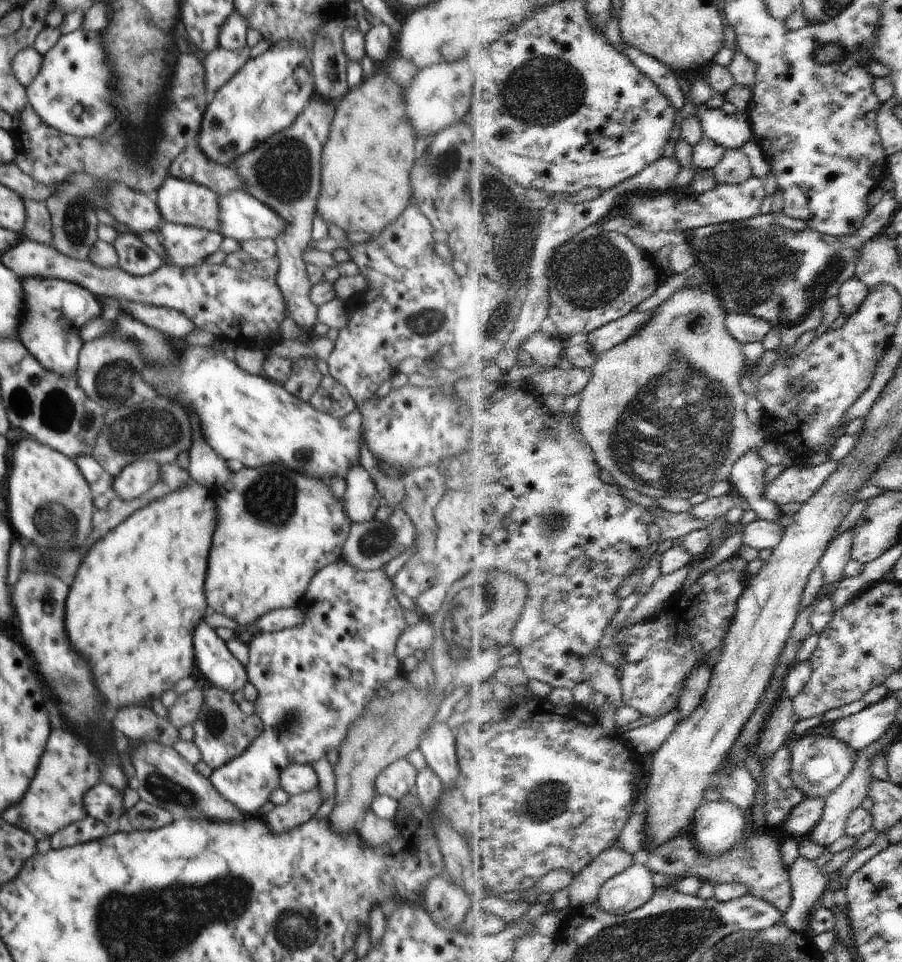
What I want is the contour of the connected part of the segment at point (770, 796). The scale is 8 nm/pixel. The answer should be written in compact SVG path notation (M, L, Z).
M786 744L780 752L770 760L765 777L766 826L781 827L790 818L792 810L800 806L806 798L806 792L796 788L792 778L792 744Z

